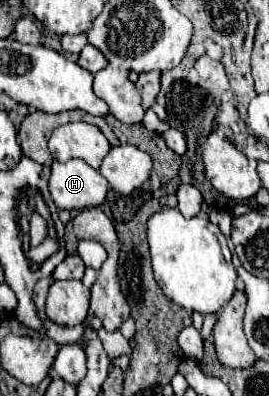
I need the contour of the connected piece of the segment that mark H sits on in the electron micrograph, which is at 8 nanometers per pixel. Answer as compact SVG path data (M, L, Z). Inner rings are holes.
M69 159L67 163L53 161L49 191L59 209L81 211L103 205L109 193L109 183L83 159Z

